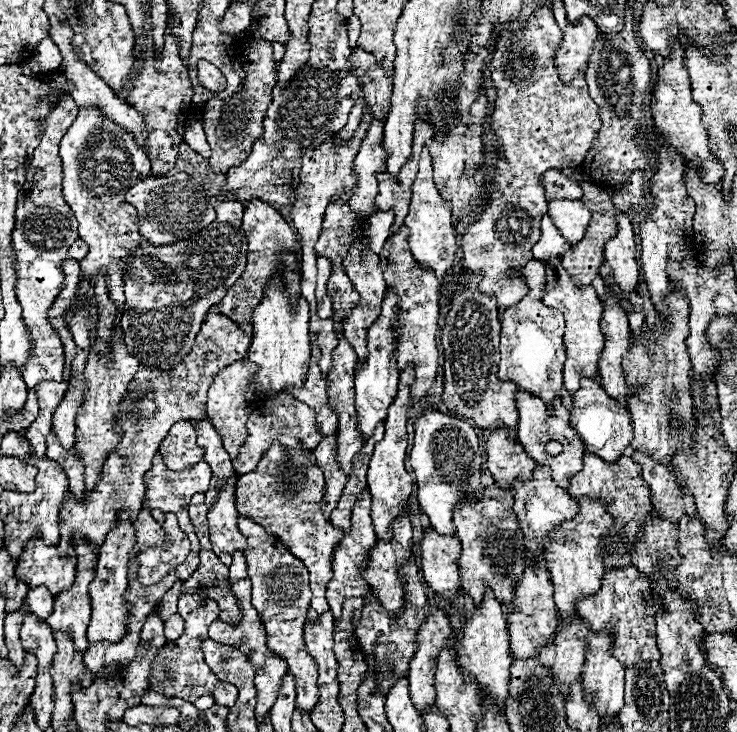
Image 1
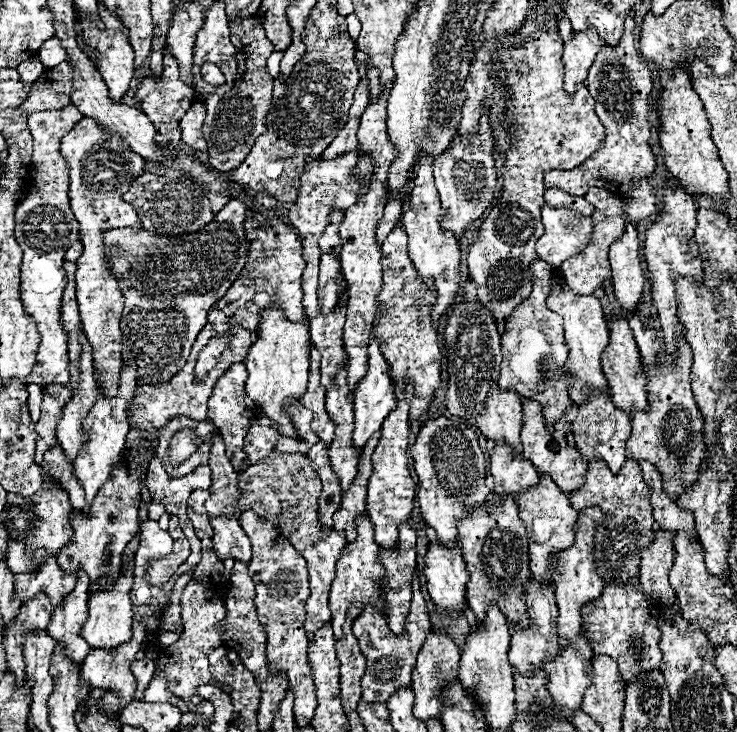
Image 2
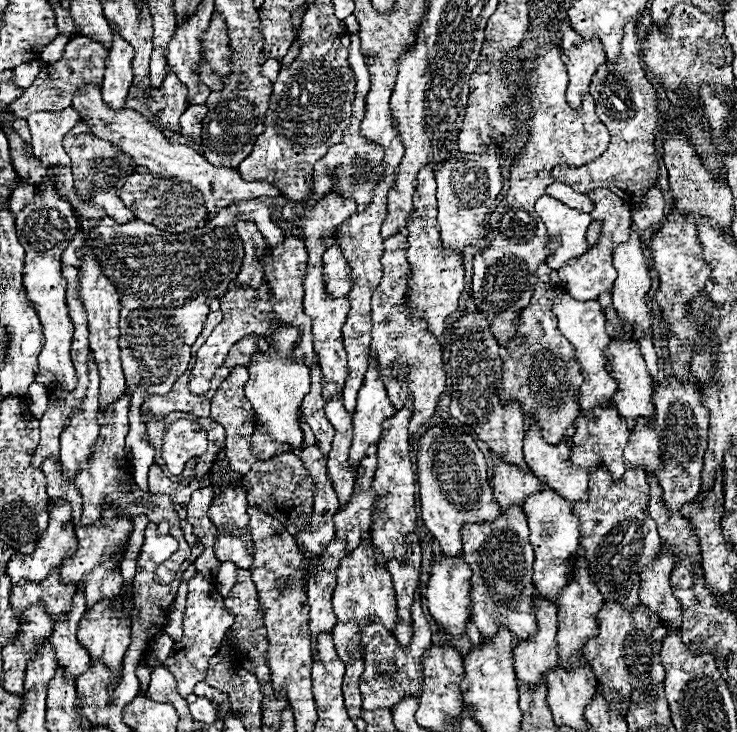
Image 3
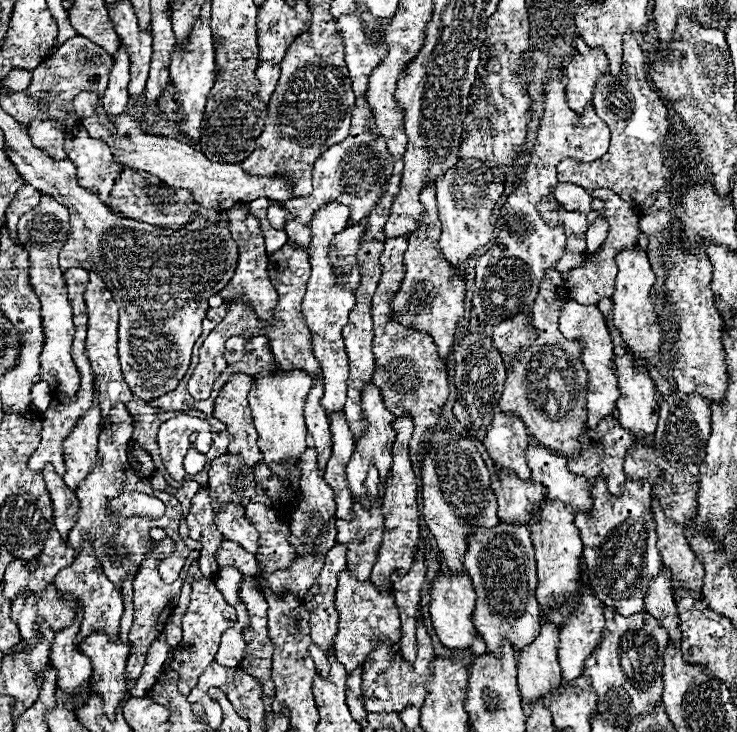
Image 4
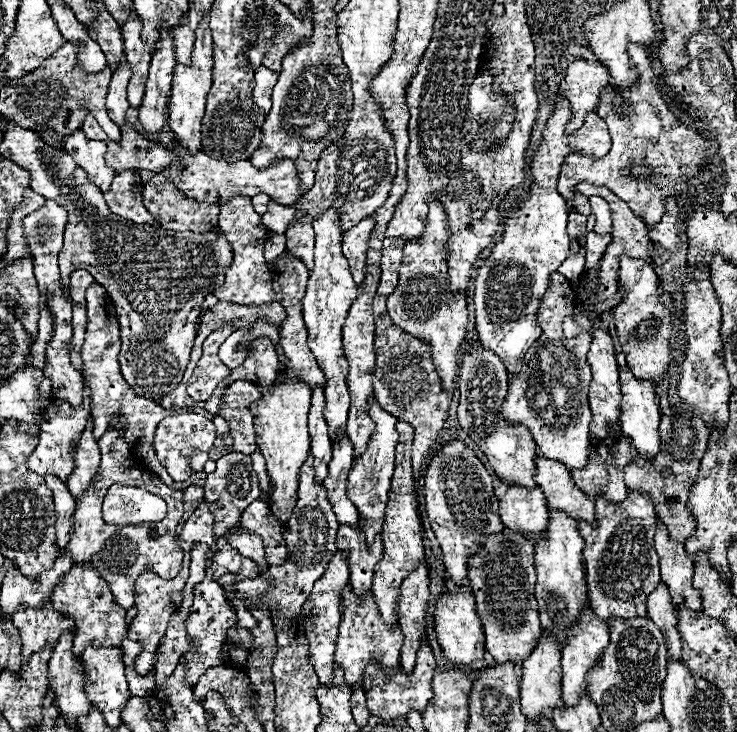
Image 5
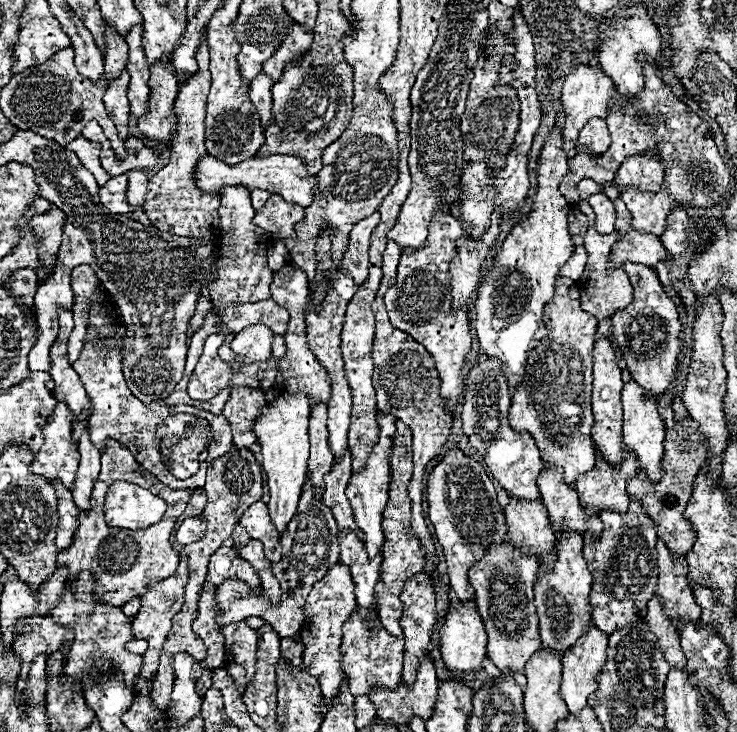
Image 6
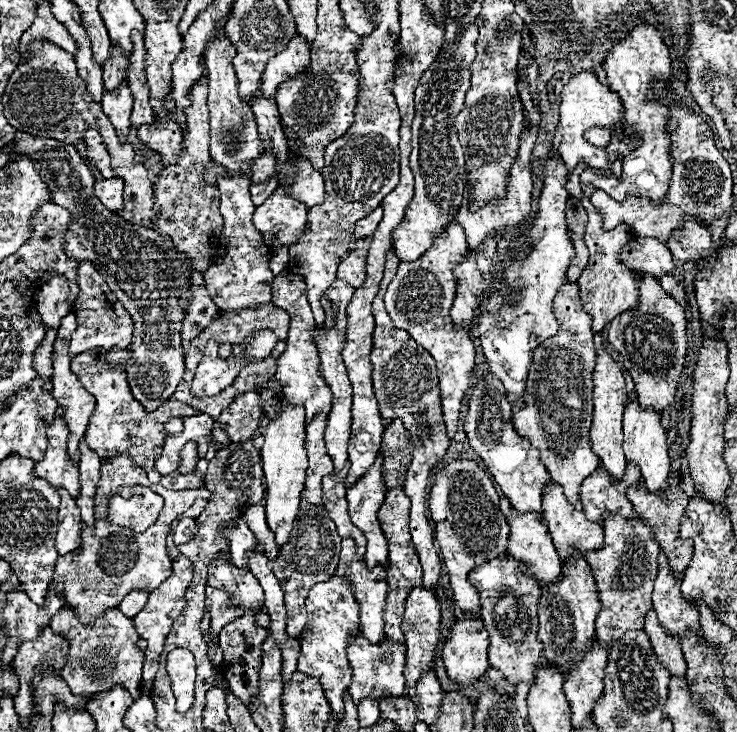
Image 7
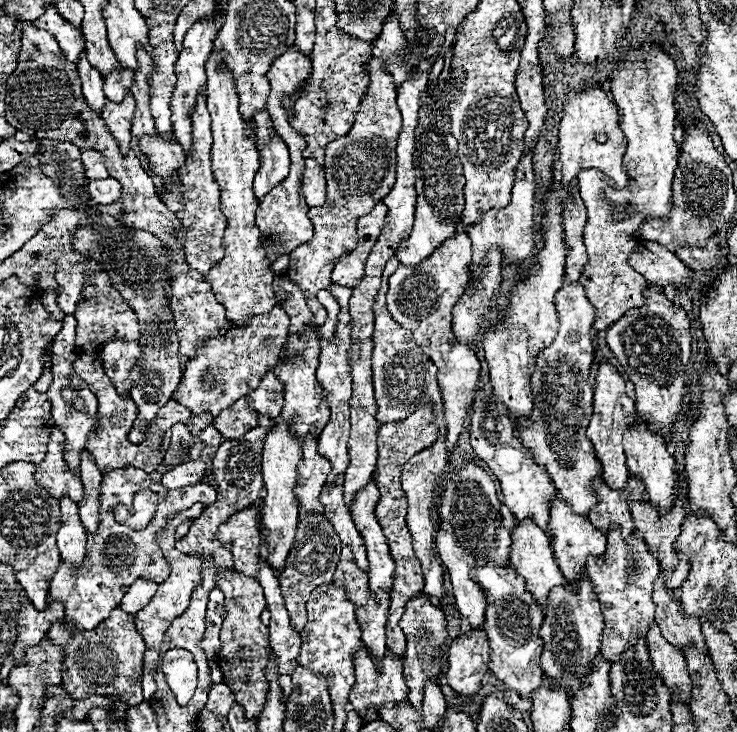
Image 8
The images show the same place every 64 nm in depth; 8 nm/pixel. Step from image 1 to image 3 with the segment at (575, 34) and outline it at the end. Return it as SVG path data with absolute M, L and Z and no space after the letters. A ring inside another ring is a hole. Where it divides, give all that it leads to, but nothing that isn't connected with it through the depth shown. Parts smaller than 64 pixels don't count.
M598 40L584 42L582 46L572 46L564 50L566 54L566 70L568 70L568 104L570 108L580 108L582 96L588 94L592 76L596 74L598 66L606 62L604 48Z

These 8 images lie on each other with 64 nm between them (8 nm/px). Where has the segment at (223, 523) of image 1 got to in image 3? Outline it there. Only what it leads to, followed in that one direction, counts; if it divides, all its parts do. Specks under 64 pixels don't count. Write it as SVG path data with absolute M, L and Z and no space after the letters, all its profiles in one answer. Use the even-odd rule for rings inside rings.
M218 532L218 542L216 542L216 558L220 562L234 562L238 568L250 570L252 568L252 548L248 548L240 538L230 536L226 532Z

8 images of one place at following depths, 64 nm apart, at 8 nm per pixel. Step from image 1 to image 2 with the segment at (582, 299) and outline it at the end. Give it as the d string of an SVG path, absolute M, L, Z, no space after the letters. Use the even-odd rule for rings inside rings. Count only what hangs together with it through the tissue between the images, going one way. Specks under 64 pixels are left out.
M554 270L554 274L556 274L556 280L554 280L554 286L552 286L552 296L548 296L548 308L564 318L564 336L566 336L566 344L570 348L566 368L574 374L574 382L570 384L570 396L576 404L584 404L584 400L588 400L586 388L594 388L602 394L610 392L608 390L610 384L604 378L602 364L600 364L600 356L602 356L602 352L608 344L606 316L602 312L602 304L600 304L598 298L576 296L574 292L570 292L568 284L564 284L564 278L560 276L560 272Z

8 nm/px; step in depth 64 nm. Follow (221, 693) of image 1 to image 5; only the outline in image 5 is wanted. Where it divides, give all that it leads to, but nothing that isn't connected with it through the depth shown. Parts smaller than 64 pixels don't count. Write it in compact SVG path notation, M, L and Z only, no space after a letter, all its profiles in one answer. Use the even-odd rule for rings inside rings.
M204 580L194 588L194 604L192 604L192 614L188 618L188 636L192 636L196 640L198 652L188 652L180 658L180 662L186 664L186 682L188 684L196 684L198 678L204 674L204 670L208 670L210 666L220 666L222 664L222 646L226 642L226 628L236 624L236 614L230 608L230 604L224 598L224 590L218 582L214 580Z

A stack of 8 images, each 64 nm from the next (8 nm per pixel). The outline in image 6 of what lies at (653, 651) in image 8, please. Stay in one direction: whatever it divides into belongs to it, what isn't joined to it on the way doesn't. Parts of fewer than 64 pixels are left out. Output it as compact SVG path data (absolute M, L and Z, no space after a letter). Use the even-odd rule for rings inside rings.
M654 598L648 602L648 612L646 612L646 624L648 628L656 634L658 638L658 646L660 652L664 654L664 660L674 666L674 668L684 668L686 666L686 658L682 654L680 648L680 636L678 630L674 628L674 624L664 616L660 602Z

